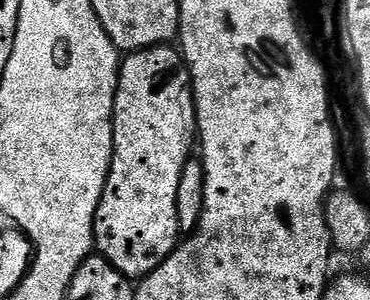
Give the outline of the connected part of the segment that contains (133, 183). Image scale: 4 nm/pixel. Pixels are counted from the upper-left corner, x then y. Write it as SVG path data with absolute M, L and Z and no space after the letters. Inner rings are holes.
M154 47L139 49L126 56L117 75L113 108L113 158L109 178L93 216L93 243L96 252L107 258L111 267L130 279L155 271L166 257L173 254L175 242L182 236L179 215L173 210L173 200L175 195L179 195L181 166L191 157L189 137L197 136L197 104L191 96L189 68L183 63L180 52L173 47Z

